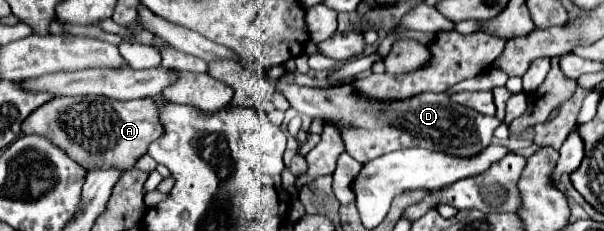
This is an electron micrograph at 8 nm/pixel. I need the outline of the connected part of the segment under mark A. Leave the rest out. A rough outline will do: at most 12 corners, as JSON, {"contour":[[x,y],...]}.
{"contour":[[51,98],[21,130],[87,172],[131,170],[163,134],[159,98]]}

